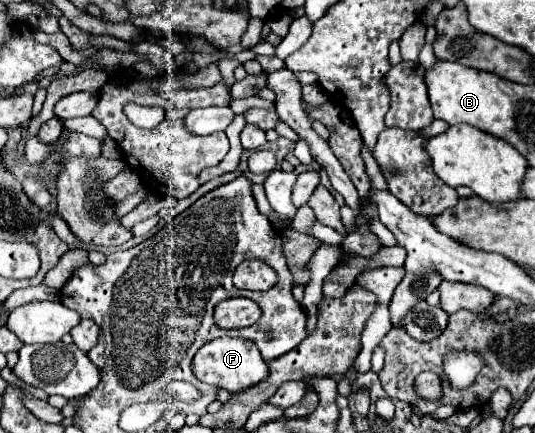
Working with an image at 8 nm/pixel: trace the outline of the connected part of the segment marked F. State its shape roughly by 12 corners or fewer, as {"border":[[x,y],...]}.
{"border":[[205,343],[191,369],[231,393],[267,379],[255,343]]}

